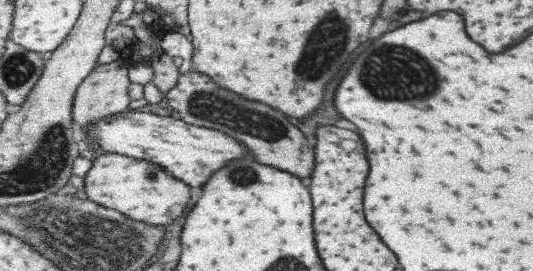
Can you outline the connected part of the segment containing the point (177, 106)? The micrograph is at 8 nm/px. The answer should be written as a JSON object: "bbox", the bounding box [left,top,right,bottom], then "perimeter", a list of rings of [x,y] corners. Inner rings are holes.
{"bbox":[165,69,315,179],"perimeter":[[[190,69],[181,73],[177,85],[165,94],[167,103],[175,109],[183,121],[201,127],[221,129],[225,133],[233,133],[239,141],[249,145],[257,161],[263,165],[273,165],[277,169],[285,169],[295,177],[307,179],[315,171],[315,147],[309,143],[305,133],[297,129],[281,111],[239,97],[227,89],[217,87],[207,75]]]}

